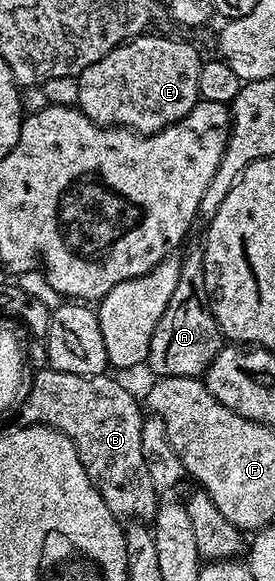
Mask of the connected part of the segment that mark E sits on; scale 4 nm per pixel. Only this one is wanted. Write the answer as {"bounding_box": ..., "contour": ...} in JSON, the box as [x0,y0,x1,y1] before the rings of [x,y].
{"bounding_box":[76,34,202,134],"contour":[[[145,34],[126,40],[106,58],[86,66],[79,74],[76,104],[103,128],[130,128],[151,134],[178,122],[200,100],[198,74],[202,55],[184,40]]]}

